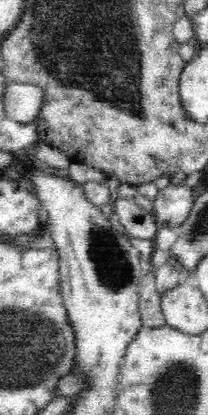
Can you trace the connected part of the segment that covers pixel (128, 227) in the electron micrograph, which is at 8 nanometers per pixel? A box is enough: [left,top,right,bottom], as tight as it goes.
[111,198,158,240]

